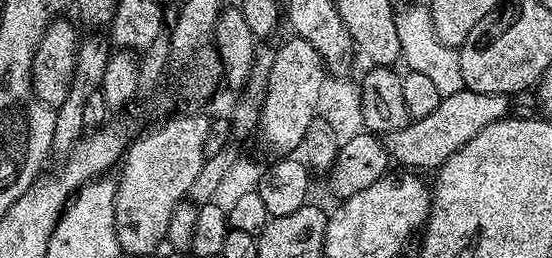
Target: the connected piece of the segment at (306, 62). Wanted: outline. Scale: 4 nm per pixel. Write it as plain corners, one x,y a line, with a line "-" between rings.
290,38
275,48
257,128
258,137
263,138
279,157
290,156
305,136
305,129
316,115
317,91
325,78
325,64
317,49
313,49
309,41

